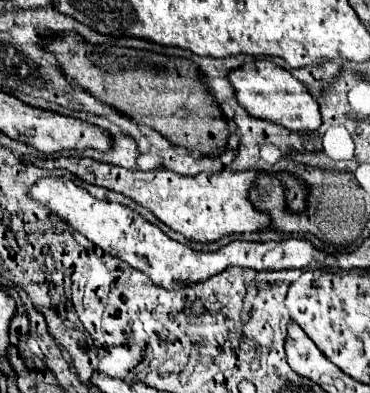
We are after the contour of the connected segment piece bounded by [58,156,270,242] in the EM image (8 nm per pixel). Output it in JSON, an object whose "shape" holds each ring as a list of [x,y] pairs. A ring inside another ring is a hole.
{"shape":[[[86,156],[58,158],[58,168],[72,172],[86,184],[96,184],[132,198],[136,204],[148,208],[174,232],[180,232],[194,242],[216,242],[228,234],[266,230],[270,226],[270,216],[256,210],[248,202],[248,190],[254,186],[256,178],[256,172],[252,170],[182,176],[172,170],[126,170],[106,162],[96,162]]]}

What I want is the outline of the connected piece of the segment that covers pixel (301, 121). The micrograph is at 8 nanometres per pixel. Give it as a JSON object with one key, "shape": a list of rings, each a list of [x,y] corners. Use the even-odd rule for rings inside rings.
{"shape":[[[252,60],[250,68],[242,66],[238,70],[230,72],[230,82],[236,88],[236,100],[242,108],[246,108],[252,116],[276,122],[288,130],[296,132],[314,132],[322,124],[320,106],[314,100],[314,96],[308,92],[308,88],[296,80],[290,72],[276,66],[270,60]]]}

